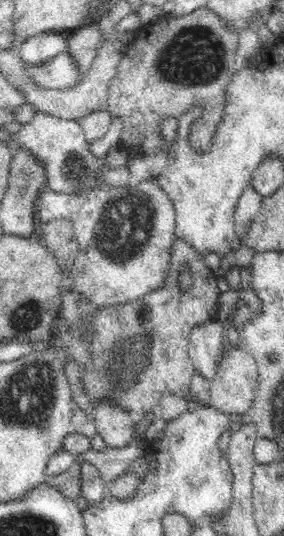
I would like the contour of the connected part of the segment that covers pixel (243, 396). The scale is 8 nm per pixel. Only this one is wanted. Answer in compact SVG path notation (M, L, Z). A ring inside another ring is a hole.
M243 349L223 351L216 375L210 380L210 405L239 418L248 413L259 387L257 363Z

